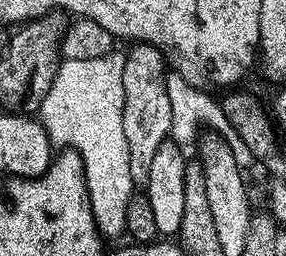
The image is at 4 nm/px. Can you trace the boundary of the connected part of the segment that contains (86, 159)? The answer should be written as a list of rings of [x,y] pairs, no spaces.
[[[110,52],[103,56],[99,56],[95,60],[69,60],[64,59],[57,67],[57,75],[51,84],[51,92],[47,92],[47,96],[41,101],[41,109],[39,111],[39,121],[49,134],[50,143],[56,144],[59,147],[68,148],[70,151],[76,151],[78,157],[81,158],[81,163],[85,169],[85,192],[89,207],[93,209],[93,220],[97,225],[98,231],[106,239],[113,238],[116,234],[119,236],[125,234],[125,221],[127,220],[127,204],[133,199],[135,187],[131,176],[129,175],[129,161],[127,160],[127,136],[123,136],[123,64],[124,57],[117,52]]]

